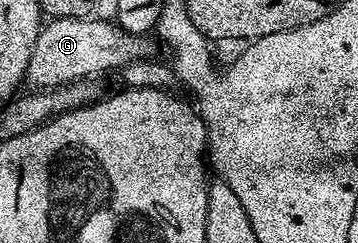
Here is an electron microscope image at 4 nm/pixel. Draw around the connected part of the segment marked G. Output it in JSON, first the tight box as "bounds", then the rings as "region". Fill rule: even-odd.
{"bounds":[25,17,149,89],"region":[[[99,17],[51,18],[37,35],[28,59],[25,82],[34,89],[54,88],[70,81],[92,77],[100,71],[119,70],[129,61],[149,58],[149,36],[130,34],[113,20]]]}

